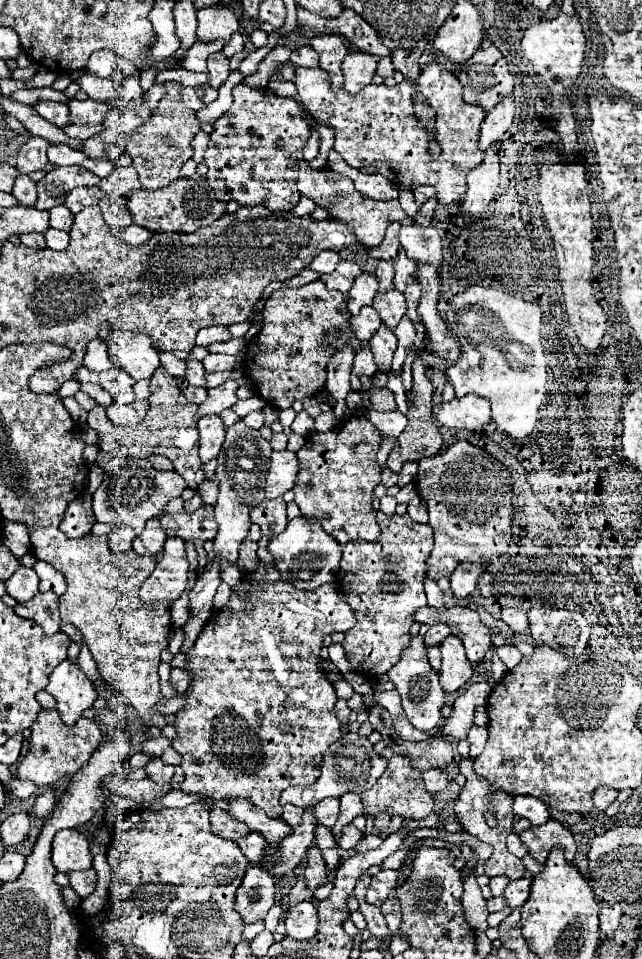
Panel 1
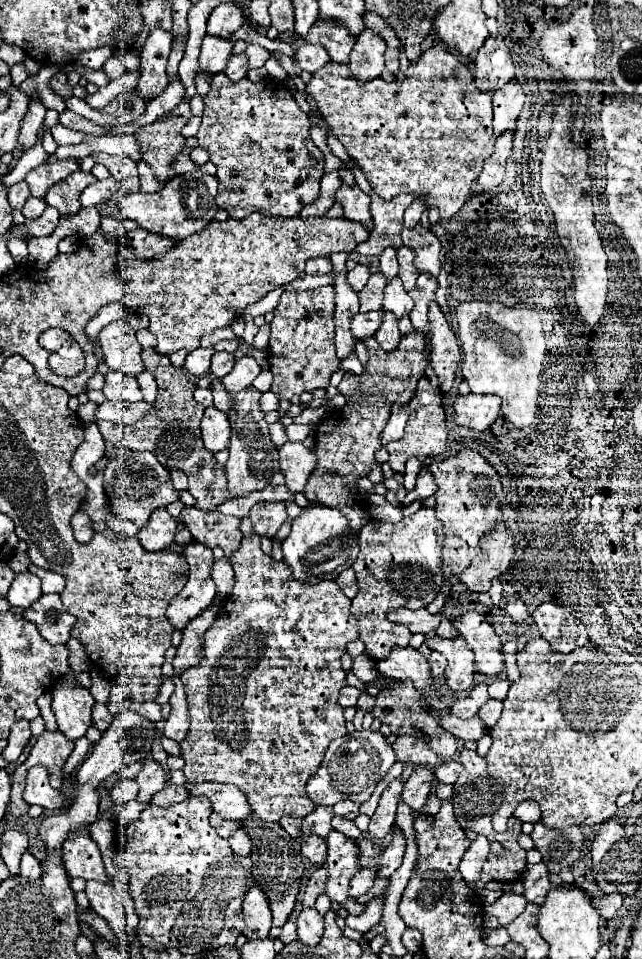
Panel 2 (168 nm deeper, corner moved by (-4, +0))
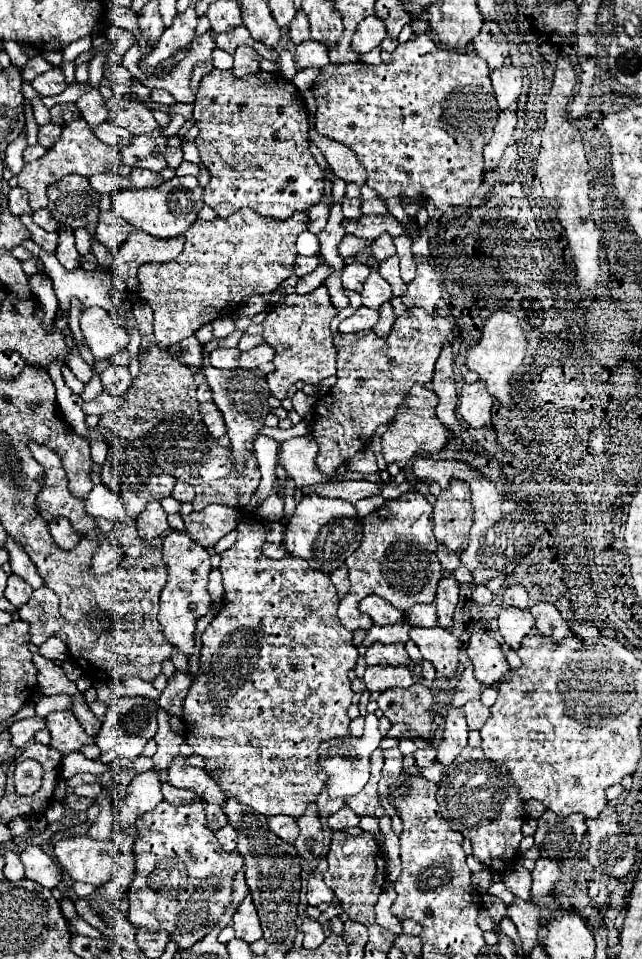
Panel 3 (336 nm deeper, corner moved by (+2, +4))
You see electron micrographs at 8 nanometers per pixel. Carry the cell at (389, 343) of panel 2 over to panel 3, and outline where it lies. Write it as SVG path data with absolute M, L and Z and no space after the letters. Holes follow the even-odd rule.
M384 303L378 313L380 313L380 319L378 319L378 323L374 325L374 333L380 335L380 337L384 337L384 335L390 333L390 329L392 329L392 325L394 325L394 321L396 321L396 315L394 315L390 303Z

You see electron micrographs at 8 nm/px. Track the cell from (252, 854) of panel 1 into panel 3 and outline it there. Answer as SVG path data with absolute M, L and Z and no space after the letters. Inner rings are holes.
M226 825L226 827L218 829L214 835L220 841L220 845L222 845L224 851L228 851L228 853L236 851L236 829L232 825Z

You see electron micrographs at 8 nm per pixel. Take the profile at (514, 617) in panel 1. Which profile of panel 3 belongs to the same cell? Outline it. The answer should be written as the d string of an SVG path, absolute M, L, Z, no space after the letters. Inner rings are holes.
M512 585L505 588L502 599L508 606L522 610L528 608L528 595L526 595L526 589L522 585Z

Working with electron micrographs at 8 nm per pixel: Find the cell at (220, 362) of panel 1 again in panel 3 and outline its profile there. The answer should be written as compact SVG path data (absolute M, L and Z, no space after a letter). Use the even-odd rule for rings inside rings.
M216 349L210 353L210 363L216 369L234 369L238 367L238 349Z

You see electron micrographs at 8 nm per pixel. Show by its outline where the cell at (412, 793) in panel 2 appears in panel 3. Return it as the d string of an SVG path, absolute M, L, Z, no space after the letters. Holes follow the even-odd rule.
M428 747L428 749L418 749L414 753L414 759L416 759L416 765L418 767L428 767L436 761L436 749L434 747Z

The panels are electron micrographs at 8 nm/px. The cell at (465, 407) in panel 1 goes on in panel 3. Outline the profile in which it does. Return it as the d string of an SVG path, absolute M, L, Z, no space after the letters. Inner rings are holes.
M476 381L472 385L464 385L460 393L458 413L460 417L474 429L484 427L490 423L490 409L492 409L492 395L486 391L484 381Z

